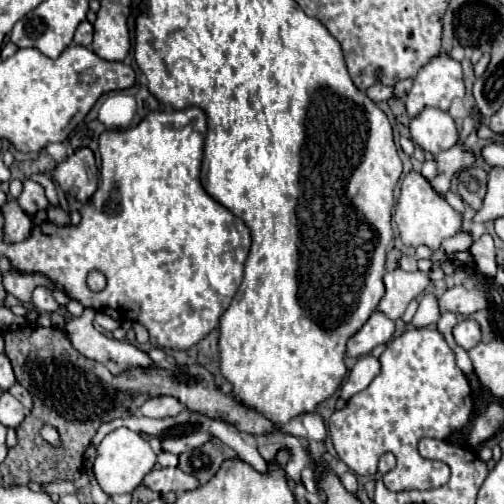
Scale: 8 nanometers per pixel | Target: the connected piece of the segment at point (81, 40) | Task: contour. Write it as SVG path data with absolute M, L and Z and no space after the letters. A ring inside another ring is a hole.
M83 21L77 31L75 31L75 39L73 39L77 45L83 45L83 47L89 47L91 41L93 41L93 25L89 21Z

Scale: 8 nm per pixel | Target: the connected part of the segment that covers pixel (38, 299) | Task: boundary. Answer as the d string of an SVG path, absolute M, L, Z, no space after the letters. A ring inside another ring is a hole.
M37 287L33 291L33 305L39 309L39 311L56 310L59 308L59 304L55 301L53 293L47 289L47 287Z

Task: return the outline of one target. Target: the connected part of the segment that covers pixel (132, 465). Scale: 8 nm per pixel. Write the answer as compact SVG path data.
M121 427L105 435L105 439L99 443L93 471L95 471L95 479L101 485L101 489L107 495L117 495L117 493L131 493L135 487L139 487L143 477L153 469L155 463L157 463L157 455L151 449L149 441L143 439L135 431Z

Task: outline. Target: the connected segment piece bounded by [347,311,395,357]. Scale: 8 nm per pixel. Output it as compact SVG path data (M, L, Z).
M375 311L369 321L361 327L359 333L355 333L347 343L347 355L349 357L361 357L363 353L371 353L373 347L379 343L389 343L395 331L395 321L391 321L381 311Z

